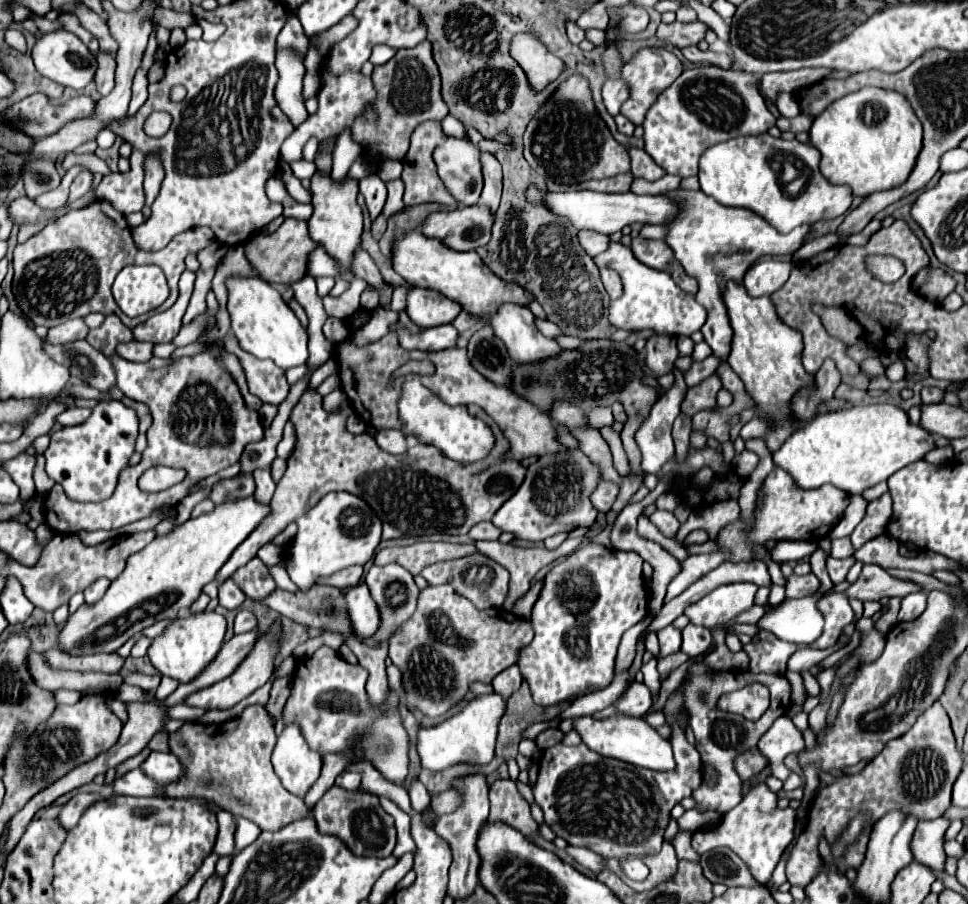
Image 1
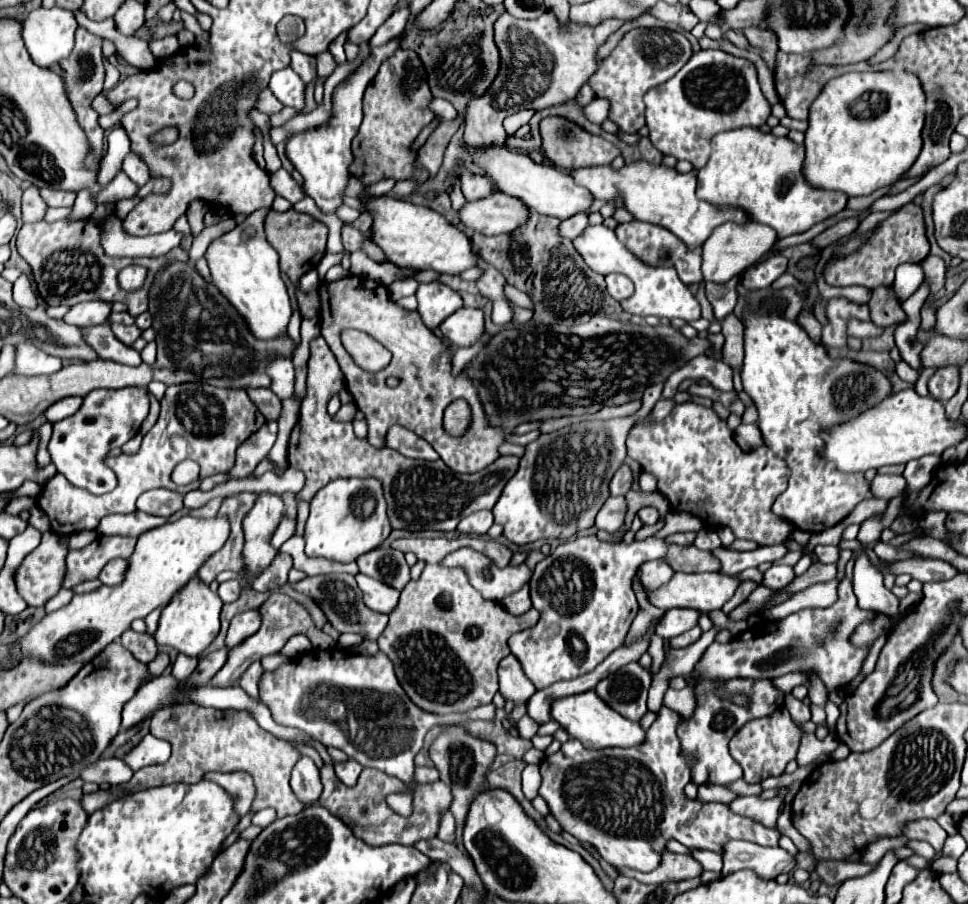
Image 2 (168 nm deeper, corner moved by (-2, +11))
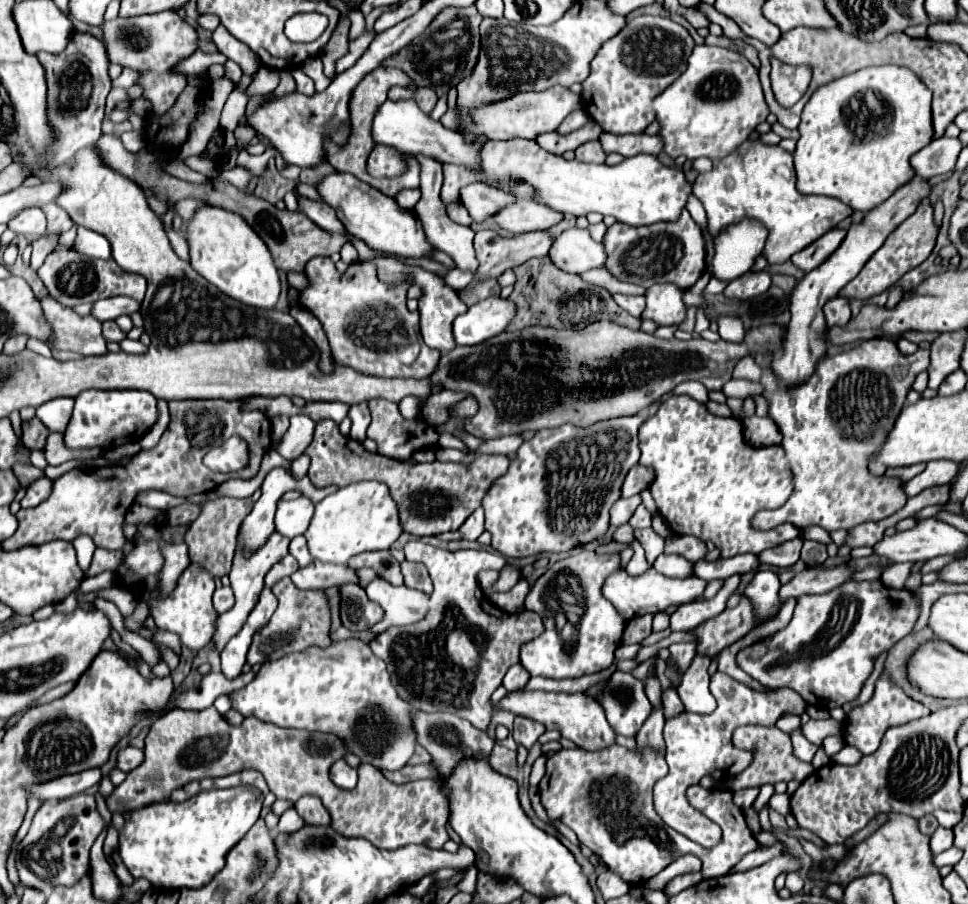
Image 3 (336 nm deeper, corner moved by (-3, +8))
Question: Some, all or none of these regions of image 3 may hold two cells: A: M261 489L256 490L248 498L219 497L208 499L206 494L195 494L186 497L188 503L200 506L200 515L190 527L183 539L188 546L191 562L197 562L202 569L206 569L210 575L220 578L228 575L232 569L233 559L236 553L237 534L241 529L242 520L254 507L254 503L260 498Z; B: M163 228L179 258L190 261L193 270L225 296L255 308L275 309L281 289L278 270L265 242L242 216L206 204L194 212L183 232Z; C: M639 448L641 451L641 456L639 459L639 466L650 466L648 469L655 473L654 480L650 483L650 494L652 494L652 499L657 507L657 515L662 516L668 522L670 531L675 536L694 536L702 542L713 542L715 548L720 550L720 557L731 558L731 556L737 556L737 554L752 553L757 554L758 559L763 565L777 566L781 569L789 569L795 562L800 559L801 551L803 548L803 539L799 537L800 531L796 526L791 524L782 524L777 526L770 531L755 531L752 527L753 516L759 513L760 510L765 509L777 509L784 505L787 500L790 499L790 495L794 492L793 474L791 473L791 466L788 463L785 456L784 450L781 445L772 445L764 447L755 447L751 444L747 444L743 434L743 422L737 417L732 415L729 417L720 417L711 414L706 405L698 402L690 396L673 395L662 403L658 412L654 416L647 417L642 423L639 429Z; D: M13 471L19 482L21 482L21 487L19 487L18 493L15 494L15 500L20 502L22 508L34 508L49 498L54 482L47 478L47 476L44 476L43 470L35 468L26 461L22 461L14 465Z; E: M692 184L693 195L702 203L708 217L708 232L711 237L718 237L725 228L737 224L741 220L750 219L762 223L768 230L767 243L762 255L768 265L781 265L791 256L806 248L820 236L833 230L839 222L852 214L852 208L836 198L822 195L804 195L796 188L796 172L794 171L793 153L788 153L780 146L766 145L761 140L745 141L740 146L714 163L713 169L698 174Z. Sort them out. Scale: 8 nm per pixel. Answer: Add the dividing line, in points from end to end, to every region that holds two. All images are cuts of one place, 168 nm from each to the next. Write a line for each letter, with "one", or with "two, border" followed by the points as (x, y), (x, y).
A: one
B: two, border (183, 231), (186, 246), (189, 260)
C: two, border (799, 537), (783, 541), (757, 554)
D: two, border (43, 477), (34, 479), (25, 488), (20, 501)
E: one

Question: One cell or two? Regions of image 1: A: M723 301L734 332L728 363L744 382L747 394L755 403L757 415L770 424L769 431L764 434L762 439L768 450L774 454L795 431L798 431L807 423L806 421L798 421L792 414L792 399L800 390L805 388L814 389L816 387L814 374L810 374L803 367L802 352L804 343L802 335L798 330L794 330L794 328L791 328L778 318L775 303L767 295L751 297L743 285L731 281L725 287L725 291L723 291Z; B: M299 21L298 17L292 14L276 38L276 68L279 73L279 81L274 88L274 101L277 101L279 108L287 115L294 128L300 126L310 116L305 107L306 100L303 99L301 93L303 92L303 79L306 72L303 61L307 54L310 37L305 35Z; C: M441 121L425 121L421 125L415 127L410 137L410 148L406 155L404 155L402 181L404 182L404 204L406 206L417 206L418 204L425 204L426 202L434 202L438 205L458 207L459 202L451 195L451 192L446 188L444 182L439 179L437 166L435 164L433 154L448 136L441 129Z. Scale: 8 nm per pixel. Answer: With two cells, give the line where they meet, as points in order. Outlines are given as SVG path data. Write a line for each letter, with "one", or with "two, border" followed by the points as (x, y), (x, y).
A: one
B: two, border (276, 51), (278, 49), (291, 50), (303, 59)
C: one

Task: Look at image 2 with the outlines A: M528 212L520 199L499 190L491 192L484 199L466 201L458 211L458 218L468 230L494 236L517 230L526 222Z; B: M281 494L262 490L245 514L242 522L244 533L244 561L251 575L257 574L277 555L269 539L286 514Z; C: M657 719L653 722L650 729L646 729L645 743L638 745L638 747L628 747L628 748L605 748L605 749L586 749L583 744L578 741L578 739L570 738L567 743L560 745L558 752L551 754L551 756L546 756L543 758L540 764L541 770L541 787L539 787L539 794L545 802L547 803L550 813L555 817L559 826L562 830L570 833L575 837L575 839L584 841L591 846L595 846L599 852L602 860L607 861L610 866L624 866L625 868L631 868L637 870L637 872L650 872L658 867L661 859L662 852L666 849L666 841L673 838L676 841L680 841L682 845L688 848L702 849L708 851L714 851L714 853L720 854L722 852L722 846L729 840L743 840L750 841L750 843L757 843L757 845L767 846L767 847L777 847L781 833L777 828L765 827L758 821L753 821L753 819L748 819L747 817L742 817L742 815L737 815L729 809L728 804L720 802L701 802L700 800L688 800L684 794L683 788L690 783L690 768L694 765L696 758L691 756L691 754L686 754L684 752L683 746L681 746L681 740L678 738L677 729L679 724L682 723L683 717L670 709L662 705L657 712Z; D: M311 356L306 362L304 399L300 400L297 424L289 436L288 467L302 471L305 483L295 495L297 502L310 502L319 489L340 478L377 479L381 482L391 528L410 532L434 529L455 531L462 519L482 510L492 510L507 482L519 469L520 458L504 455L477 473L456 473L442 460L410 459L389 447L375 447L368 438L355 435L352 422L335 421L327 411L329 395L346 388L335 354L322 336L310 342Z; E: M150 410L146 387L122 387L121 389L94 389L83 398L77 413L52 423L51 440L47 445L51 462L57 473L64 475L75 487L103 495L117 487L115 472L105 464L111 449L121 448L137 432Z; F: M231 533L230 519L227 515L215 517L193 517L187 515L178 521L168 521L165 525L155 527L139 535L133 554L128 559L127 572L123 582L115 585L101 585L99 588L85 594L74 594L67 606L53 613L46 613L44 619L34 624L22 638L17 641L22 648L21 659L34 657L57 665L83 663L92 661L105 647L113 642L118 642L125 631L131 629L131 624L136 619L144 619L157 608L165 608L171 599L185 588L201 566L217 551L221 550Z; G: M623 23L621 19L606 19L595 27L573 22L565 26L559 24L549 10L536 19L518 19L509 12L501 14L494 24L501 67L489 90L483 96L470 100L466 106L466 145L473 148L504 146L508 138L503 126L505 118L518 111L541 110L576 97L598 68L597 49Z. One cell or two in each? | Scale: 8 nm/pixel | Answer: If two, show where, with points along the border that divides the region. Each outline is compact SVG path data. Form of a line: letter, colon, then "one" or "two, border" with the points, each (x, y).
A: one
B: one
C: one
D: one
E: one
F: one
G: one

